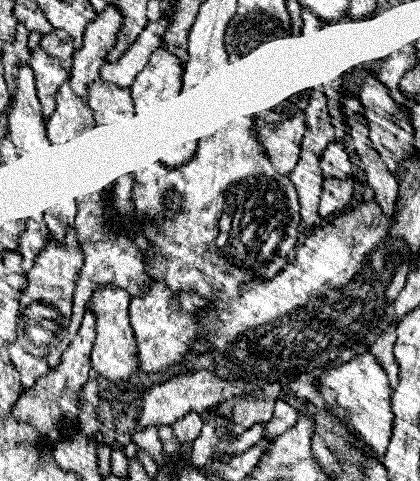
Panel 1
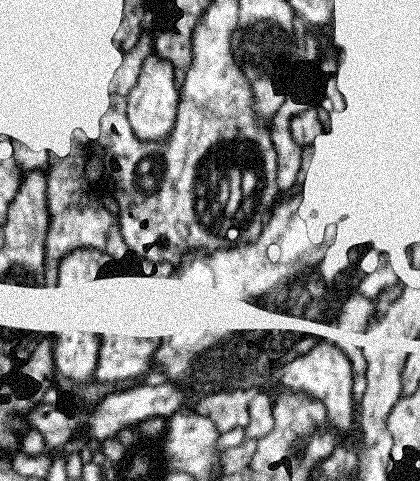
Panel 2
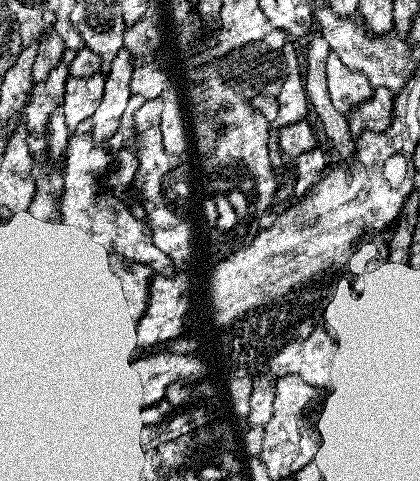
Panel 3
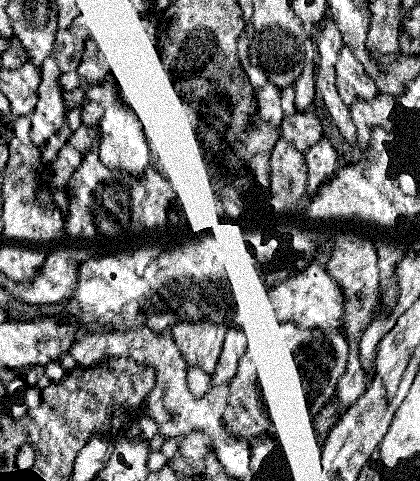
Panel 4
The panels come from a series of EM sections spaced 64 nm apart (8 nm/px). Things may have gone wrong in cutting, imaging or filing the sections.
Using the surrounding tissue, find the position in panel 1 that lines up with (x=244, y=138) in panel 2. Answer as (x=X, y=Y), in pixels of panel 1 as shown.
(x=265, y=175)

